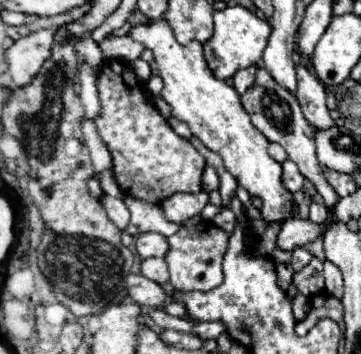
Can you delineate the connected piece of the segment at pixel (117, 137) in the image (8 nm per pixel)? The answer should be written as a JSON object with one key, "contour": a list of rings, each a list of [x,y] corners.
{"contour":[[[112,58],[100,64],[96,88],[102,112],[94,122],[100,138],[112,154],[112,176],[126,194],[148,204],[162,204],[172,194],[196,194],[202,190],[204,158],[188,140],[180,138],[170,128],[168,120],[154,108],[148,100],[146,86],[138,80],[128,62]]]}

